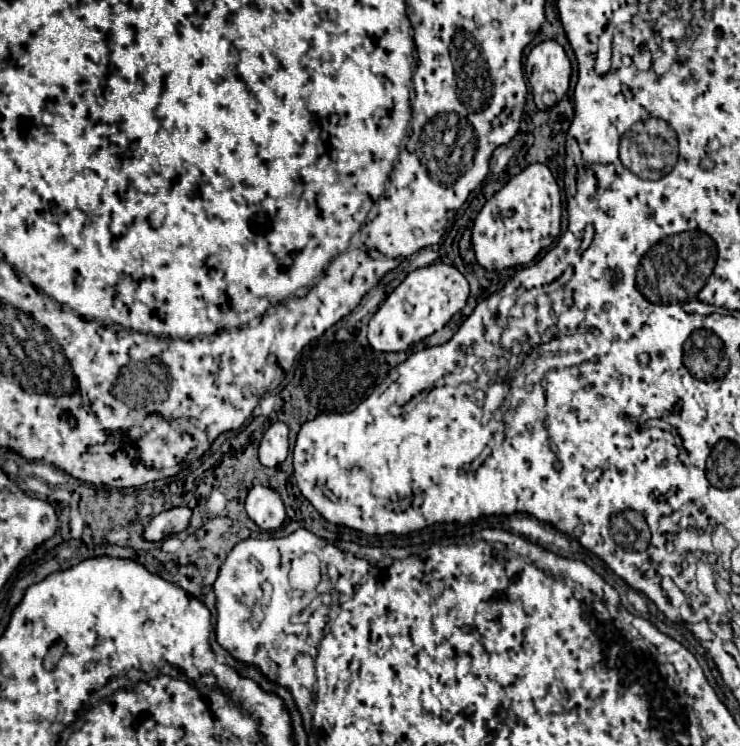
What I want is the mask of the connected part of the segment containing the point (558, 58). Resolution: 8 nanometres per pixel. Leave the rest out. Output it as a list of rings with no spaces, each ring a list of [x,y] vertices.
[[[557,41],[539,43],[527,55],[525,77],[531,85],[537,109],[541,111],[547,109],[545,103],[541,101],[545,91],[553,91],[557,95],[557,101],[561,101],[569,89],[569,77],[571,77],[571,63],[563,47]]]

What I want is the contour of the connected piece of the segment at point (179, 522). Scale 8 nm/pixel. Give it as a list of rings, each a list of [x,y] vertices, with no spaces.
[[[175,507],[175,509],[163,511],[149,521],[149,525],[145,529],[145,539],[147,541],[163,541],[165,537],[187,529],[189,519],[191,519],[189,507]]]

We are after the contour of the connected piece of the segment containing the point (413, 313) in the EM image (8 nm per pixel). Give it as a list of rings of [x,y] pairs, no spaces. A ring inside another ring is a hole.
[[[433,263],[409,273],[369,321],[369,343],[375,351],[403,351],[441,329],[459,313],[469,297],[467,279],[451,265]]]

